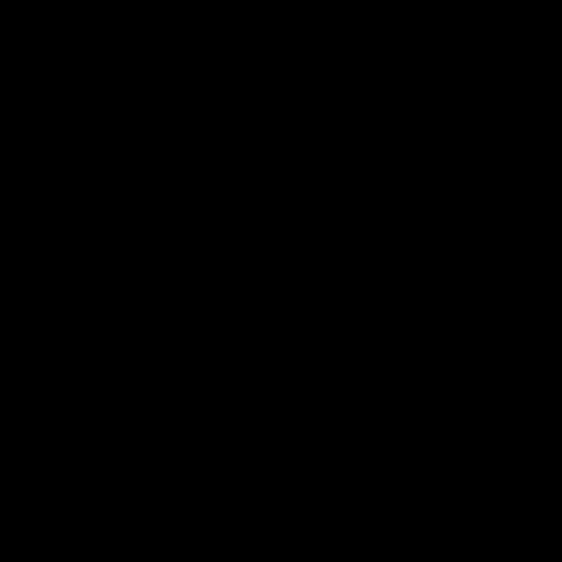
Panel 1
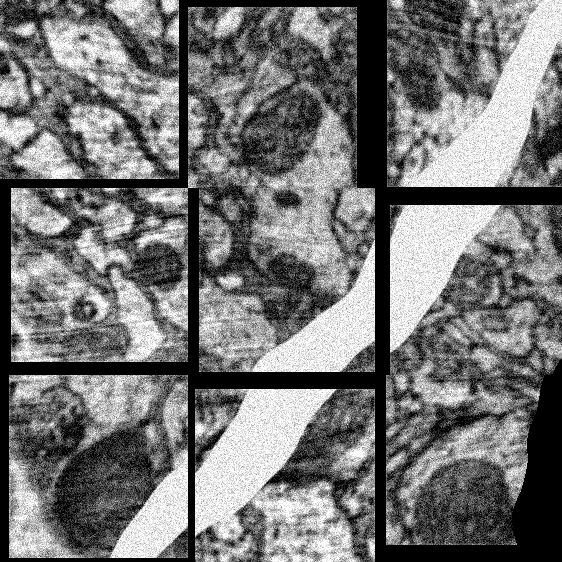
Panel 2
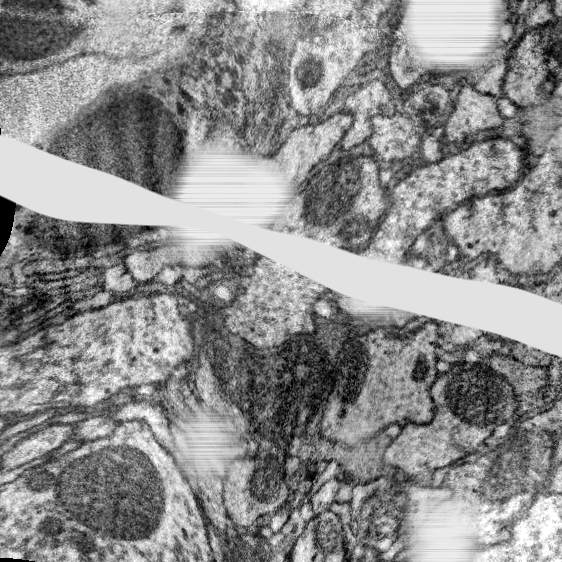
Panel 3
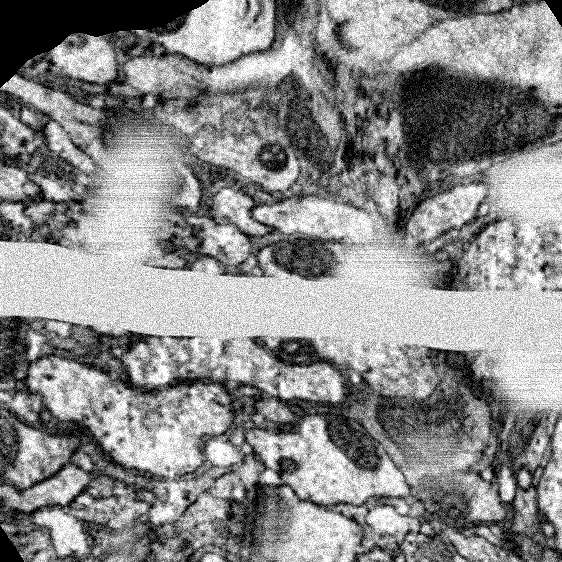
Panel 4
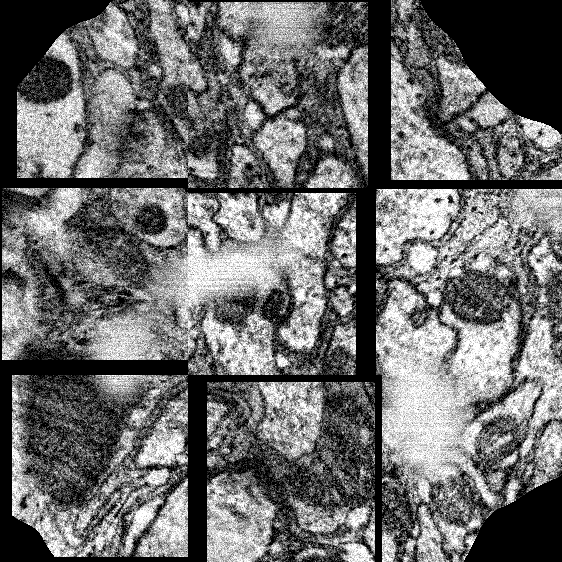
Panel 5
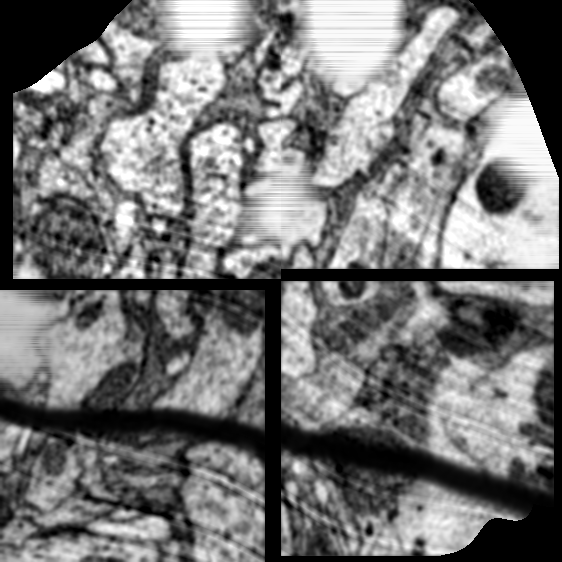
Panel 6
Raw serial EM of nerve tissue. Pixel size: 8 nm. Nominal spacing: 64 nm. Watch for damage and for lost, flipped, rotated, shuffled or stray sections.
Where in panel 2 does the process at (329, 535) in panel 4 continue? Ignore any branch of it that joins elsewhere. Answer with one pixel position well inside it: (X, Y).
(292, 145)

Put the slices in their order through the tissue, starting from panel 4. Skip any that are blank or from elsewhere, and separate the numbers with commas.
4, 5, 3, 6, 2

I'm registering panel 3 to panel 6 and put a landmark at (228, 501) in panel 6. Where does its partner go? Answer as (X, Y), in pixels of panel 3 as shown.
(131, 344)

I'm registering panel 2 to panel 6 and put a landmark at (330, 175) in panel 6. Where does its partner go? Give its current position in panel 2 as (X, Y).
(51, 222)

